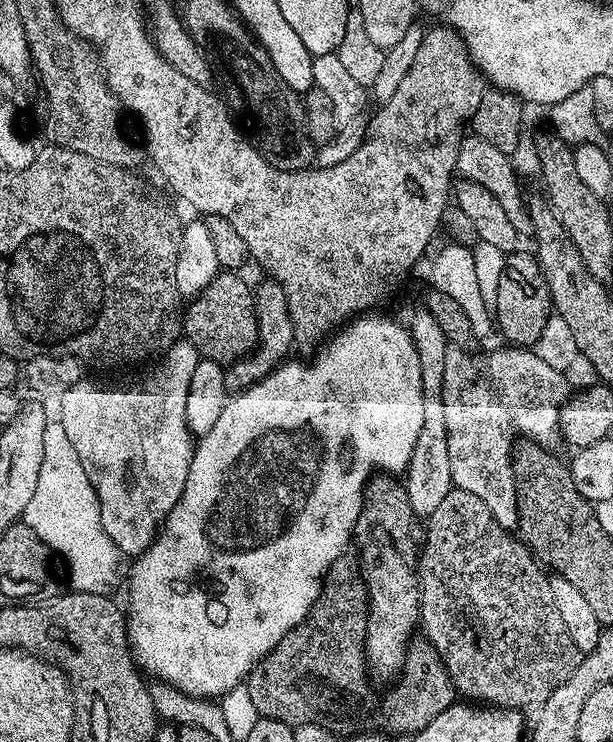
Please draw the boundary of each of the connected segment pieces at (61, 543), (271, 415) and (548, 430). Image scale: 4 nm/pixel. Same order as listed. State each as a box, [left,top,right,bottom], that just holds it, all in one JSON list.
[[22,422,122,596],[126,314,422,698],[442,346,572,530]]

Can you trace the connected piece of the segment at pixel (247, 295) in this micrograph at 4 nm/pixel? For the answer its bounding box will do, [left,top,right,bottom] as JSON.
[182,271,258,362]

